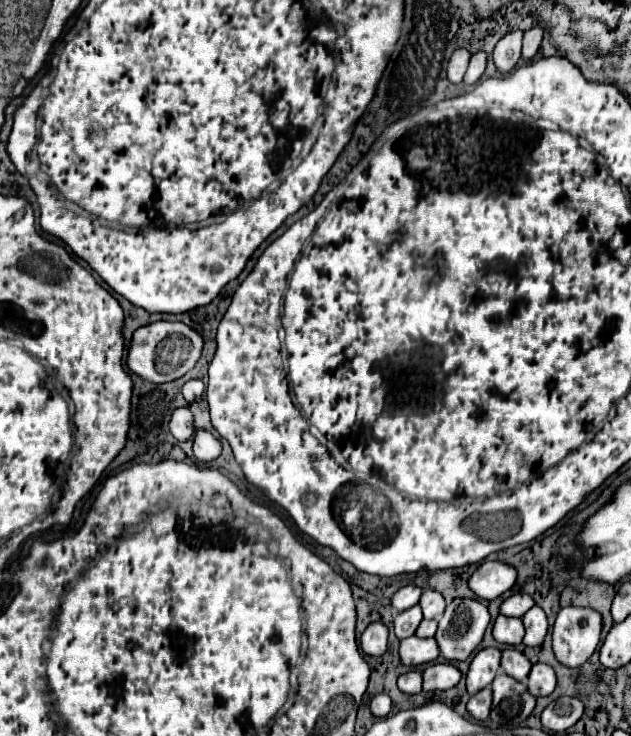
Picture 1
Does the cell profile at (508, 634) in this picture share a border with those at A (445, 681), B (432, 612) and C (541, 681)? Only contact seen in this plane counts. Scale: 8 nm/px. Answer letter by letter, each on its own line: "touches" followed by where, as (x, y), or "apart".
A: apart
B: apart
C: apart

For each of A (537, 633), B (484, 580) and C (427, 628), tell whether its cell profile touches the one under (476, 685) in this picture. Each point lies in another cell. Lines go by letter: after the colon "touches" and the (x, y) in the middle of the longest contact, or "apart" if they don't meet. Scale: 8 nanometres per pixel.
A: apart
B: apart
C: apart

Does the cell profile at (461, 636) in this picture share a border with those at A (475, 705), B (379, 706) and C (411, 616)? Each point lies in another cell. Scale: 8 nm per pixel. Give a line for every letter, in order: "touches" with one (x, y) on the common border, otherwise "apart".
A: apart
B: apart
C: apart

